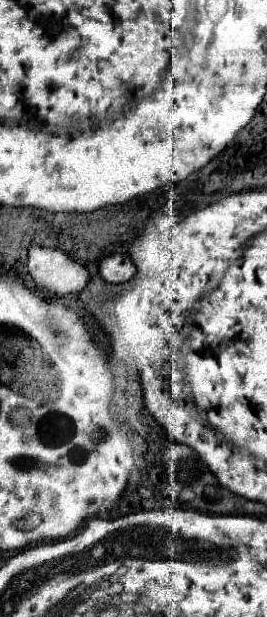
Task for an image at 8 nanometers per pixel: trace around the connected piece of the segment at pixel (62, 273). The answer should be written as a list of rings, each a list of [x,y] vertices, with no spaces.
[[[40,246],[28,250],[28,274],[38,290],[56,296],[80,294],[90,280],[90,274],[82,264],[60,250]]]

